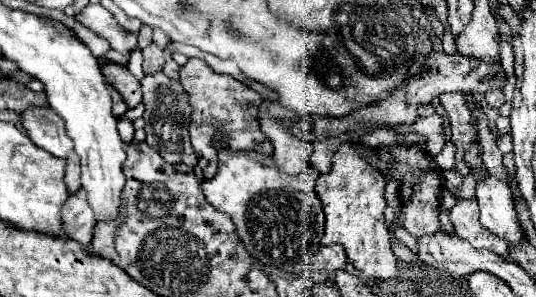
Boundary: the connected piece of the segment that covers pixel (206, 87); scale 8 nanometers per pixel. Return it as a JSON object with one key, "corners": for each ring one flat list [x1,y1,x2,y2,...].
{"corners":[[191,58,185,66,181,66,179,72,179,82,189,94,189,104,193,108,191,112,191,124,189,124,189,136,191,144,197,154,209,160,209,166,203,170,205,178,213,178,217,170,217,150,213,144,215,134,224,134,226,140,222,146,231,150,255,150,267,156,273,154,273,145,269,138,259,130,259,120,257,120,257,108,261,104,261,94,251,90,249,86,237,82,231,76,225,74,215,74,203,60]]}

